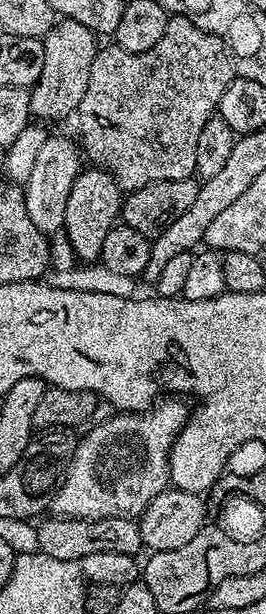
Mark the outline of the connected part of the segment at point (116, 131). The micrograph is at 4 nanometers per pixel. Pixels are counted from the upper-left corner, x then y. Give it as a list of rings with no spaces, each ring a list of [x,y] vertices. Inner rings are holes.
[[[182,16],[168,17],[165,36],[149,52],[125,52],[114,44],[102,47],[93,60],[89,88],[77,111],[82,153],[115,177],[123,192],[161,180],[192,177],[197,136],[205,120],[216,117],[221,96],[236,74],[223,40]]]

